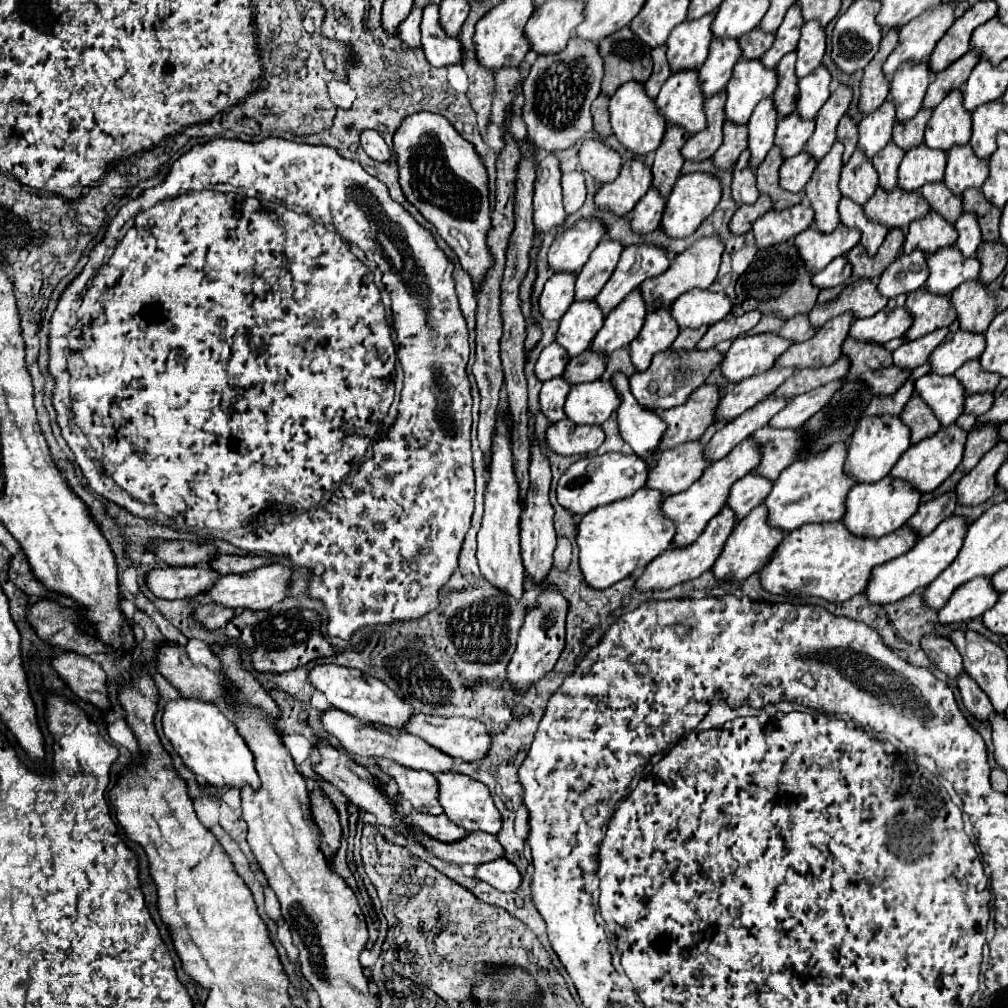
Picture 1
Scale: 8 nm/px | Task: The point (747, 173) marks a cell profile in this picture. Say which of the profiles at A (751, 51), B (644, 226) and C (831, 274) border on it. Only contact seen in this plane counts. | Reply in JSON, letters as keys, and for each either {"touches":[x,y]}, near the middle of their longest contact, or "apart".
{"A":"apart","B":"apart","C":"apart"}

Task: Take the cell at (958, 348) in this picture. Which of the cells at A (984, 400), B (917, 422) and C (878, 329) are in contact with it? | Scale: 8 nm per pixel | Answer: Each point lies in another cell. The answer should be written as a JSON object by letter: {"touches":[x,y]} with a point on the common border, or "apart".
{"A":"apart","B":"apart","C":"apart"}

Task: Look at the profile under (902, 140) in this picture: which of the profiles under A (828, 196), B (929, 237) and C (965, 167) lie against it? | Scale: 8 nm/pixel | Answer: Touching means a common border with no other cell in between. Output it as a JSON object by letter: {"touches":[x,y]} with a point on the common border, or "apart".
{"A":"apart","B":"apart","C":"apart"}

